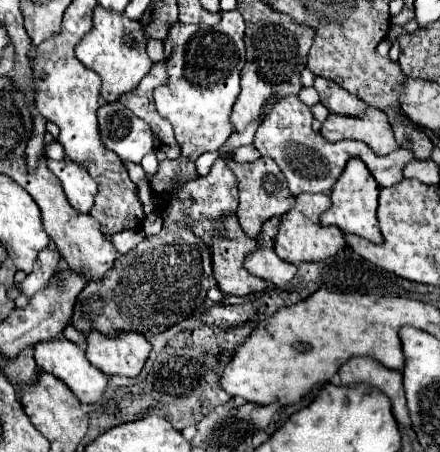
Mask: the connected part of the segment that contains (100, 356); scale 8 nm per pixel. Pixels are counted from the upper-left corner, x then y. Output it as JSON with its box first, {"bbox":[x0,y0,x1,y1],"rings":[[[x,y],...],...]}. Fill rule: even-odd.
{"bbox":[86,333,152,377],"rings":[[[88,333],[86,357],[108,377],[138,377],[150,351],[152,345],[142,333],[122,333],[122,337]]]}

